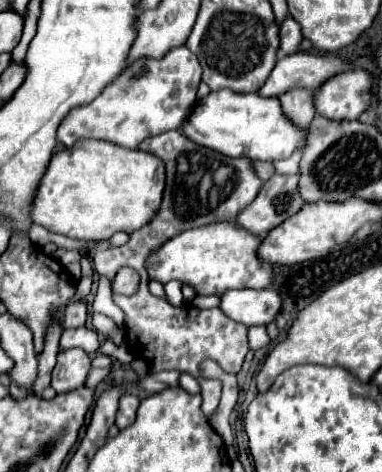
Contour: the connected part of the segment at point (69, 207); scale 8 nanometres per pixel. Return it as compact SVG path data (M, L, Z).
M82 140L72 148L60 150L48 164L44 180L36 192L36 202L32 210L32 220L50 232L86 240L100 242L108 240L116 232L134 232L146 226L160 210L160 198L164 192L164 162L154 154L142 150L124 150L112 142Z

